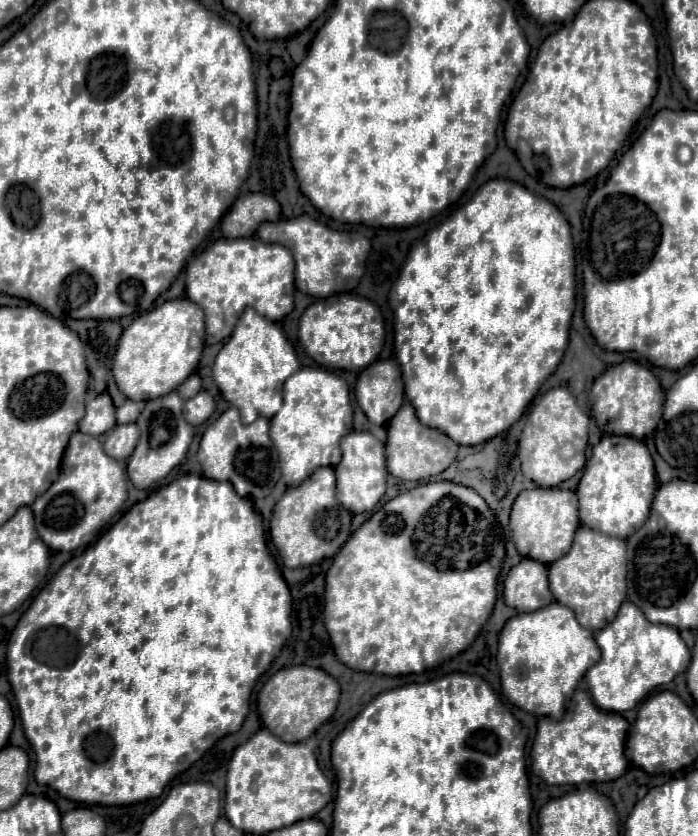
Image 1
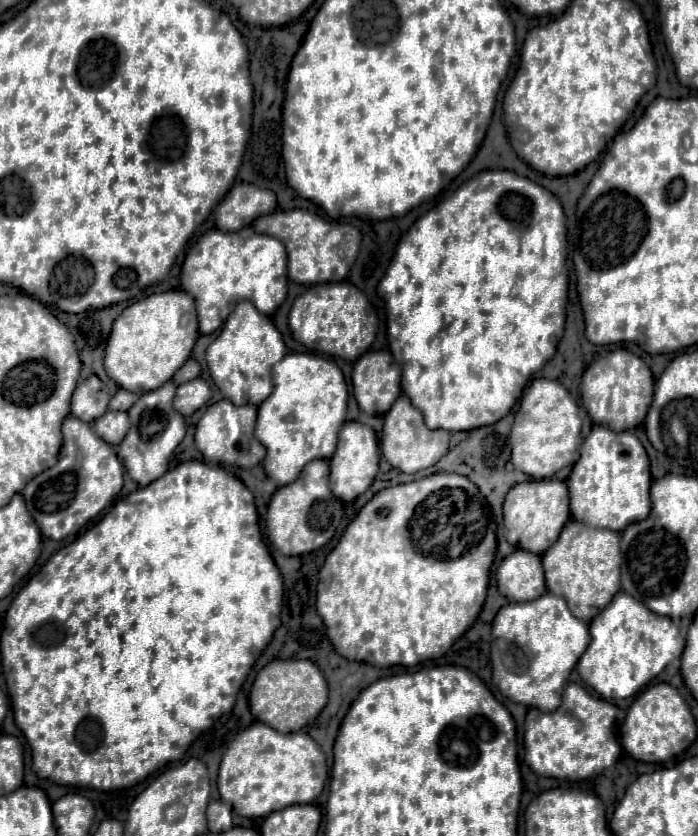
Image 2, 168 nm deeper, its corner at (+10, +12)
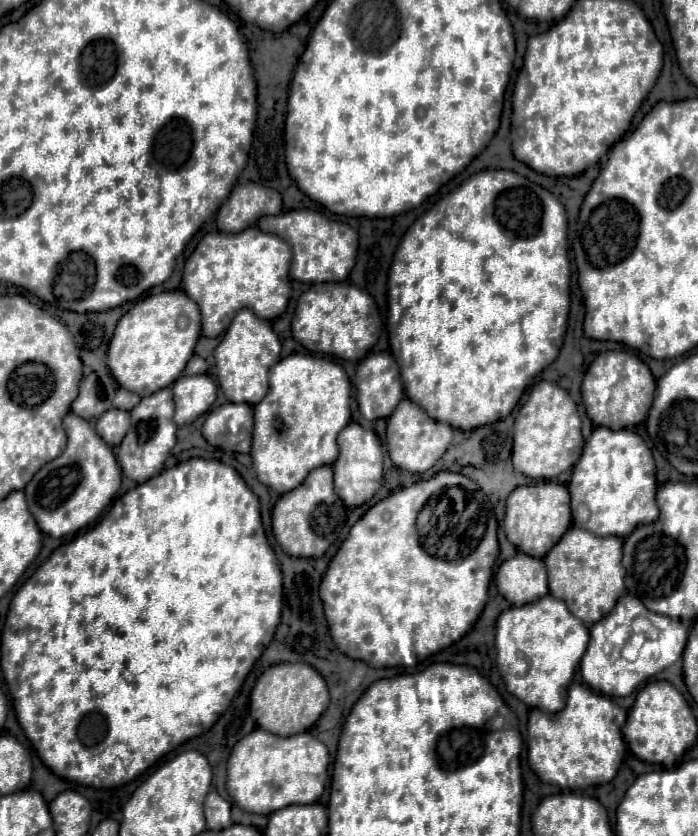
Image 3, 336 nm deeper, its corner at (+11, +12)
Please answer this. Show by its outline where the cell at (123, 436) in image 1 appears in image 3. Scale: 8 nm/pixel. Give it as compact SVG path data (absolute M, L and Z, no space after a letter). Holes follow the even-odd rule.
M110 408L108 412L104 412L98 422L96 422L96 432L102 436L102 440L106 440L106 444L116 446L122 442L122 438L126 436L130 428L130 414L122 412L118 408Z

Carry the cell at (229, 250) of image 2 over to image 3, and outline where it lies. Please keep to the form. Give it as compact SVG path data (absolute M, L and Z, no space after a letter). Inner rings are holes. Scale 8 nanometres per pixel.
M250 226L238 234L214 232L206 234L184 266L182 288L200 306L202 334L208 338L220 336L240 308L254 310L264 320L274 320L284 314L290 298L290 246L274 234L266 234Z

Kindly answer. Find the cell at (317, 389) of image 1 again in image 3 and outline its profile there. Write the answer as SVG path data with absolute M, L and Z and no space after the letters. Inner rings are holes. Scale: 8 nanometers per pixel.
M290 354L286 358L282 358L278 364L274 364L270 368L270 390L264 396L264 400L260 404L254 406L254 442L252 442L252 462L254 462L254 470L256 476L262 484L266 484L268 488L272 488L274 492L282 494L282 492L290 492L290 488L296 488L298 484L302 484L302 480L308 476L310 470L322 466L322 464L332 464L338 458L338 432L350 422L350 378L344 372L344 368L333 359L312 355L312 354Z

